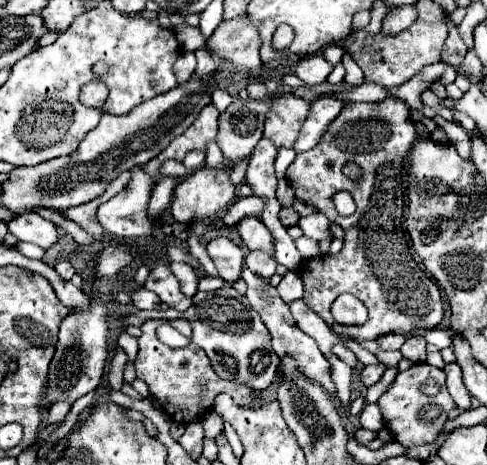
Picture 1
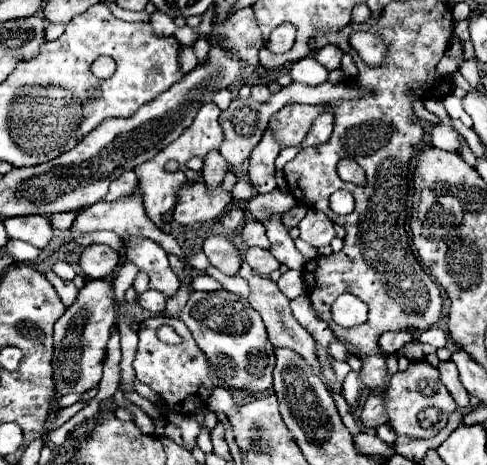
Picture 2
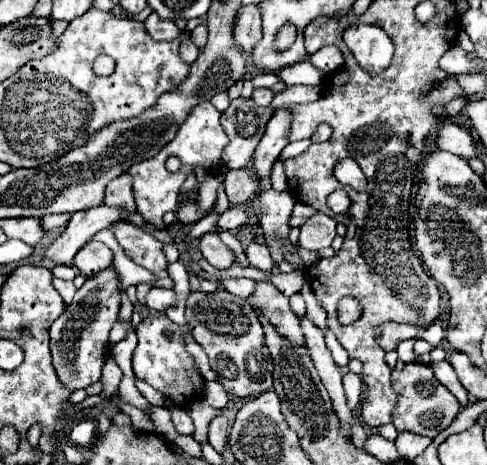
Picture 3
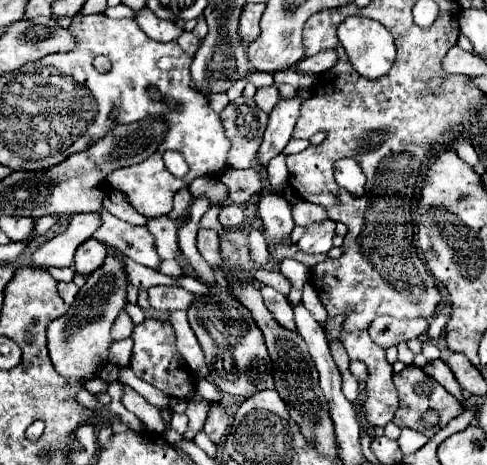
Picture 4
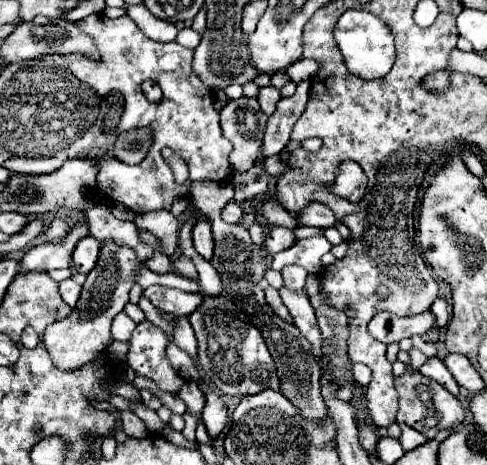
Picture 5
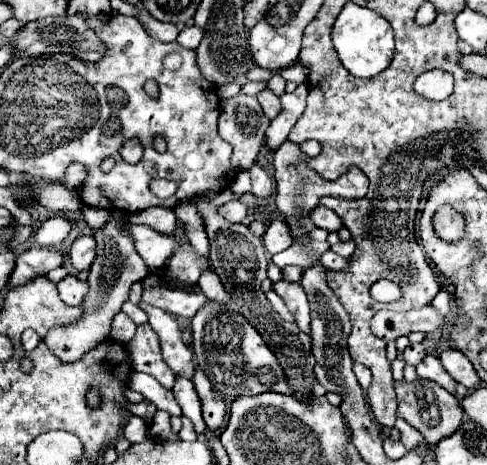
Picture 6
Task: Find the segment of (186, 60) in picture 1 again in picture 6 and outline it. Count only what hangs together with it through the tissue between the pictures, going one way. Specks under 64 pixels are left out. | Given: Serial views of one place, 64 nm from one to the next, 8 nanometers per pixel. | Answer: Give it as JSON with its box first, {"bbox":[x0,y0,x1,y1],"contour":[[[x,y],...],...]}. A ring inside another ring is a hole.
{"bbox":[178,26,204,50],"contour":[[[192,26],[192,28],[184,28],[184,30],[180,32],[178,42],[180,42],[182,46],[186,46],[186,48],[196,50],[198,44],[200,44],[200,40],[202,40],[202,36],[204,36],[204,30],[198,28],[198,26]]]}

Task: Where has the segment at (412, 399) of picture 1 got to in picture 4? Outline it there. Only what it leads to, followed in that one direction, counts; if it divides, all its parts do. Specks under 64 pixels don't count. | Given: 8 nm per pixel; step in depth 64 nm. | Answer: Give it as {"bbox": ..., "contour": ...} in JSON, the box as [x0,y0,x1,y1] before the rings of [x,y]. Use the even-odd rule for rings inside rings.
{"bbox":[394,366,464,438],"contour":[[[406,366],[400,374],[394,374],[394,384],[396,384],[398,396],[400,396],[400,408],[394,416],[394,424],[400,428],[404,428],[404,426],[412,428],[412,430],[418,430],[430,438],[440,428],[444,428],[450,420],[460,416],[464,410],[462,404],[446,388],[442,388],[428,374],[424,374],[422,368]]]}

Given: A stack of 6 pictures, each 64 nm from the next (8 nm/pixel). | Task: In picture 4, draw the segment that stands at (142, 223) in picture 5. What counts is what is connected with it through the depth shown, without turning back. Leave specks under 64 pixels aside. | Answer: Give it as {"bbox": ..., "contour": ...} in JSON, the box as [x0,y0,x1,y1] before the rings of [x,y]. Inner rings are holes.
{"bbox":[148,216,178,258],"contour":[[[168,216],[148,218],[148,232],[154,236],[160,258],[176,258],[178,254],[178,226]]]}

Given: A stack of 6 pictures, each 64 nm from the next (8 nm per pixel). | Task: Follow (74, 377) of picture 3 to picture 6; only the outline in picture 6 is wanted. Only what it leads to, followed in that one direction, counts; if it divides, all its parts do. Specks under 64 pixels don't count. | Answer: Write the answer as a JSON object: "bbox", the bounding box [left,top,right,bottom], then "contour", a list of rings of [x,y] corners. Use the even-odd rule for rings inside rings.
{"bbox":[44,212,150,362],"contour":[[[112,212],[110,220],[98,228],[94,232],[94,240],[96,240],[96,258],[90,266],[90,276],[88,276],[88,298],[84,298],[84,316],[70,326],[60,326],[60,328],[52,328],[52,332],[48,332],[48,336],[44,338],[44,342],[48,344],[48,348],[52,348],[52,352],[62,360],[62,362],[72,362],[78,360],[80,356],[84,356],[84,352],[92,350],[98,342],[110,338],[110,324],[112,318],[120,312],[122,304],[128,300],[128,292],[130,286],[136,280],[144,280],[150,270],[144,264],[144,260],[140,260],[136,248],[134,248],[134,240],[130,240],[128,234],[122,234],[122,228],[128,224],[128,220],[116,212]]]}

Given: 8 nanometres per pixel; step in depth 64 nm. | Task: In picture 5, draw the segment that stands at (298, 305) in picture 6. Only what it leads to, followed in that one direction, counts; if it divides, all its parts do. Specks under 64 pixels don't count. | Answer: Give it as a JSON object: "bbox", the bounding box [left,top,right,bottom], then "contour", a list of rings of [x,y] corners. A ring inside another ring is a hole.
{"bbox":[280,286,320,358],"contour":[[[282,286],[280,296],[282,296],[284,304],[290,308],[290,316],[294,320],[294,324],[298,326],[298,330],[314,344],[312,346],[314,356],[320,358],[320,330],[316,328],[316,316],[314,316],[314,310],[310,306],[306,292],[296,292],[296,290]]]}

